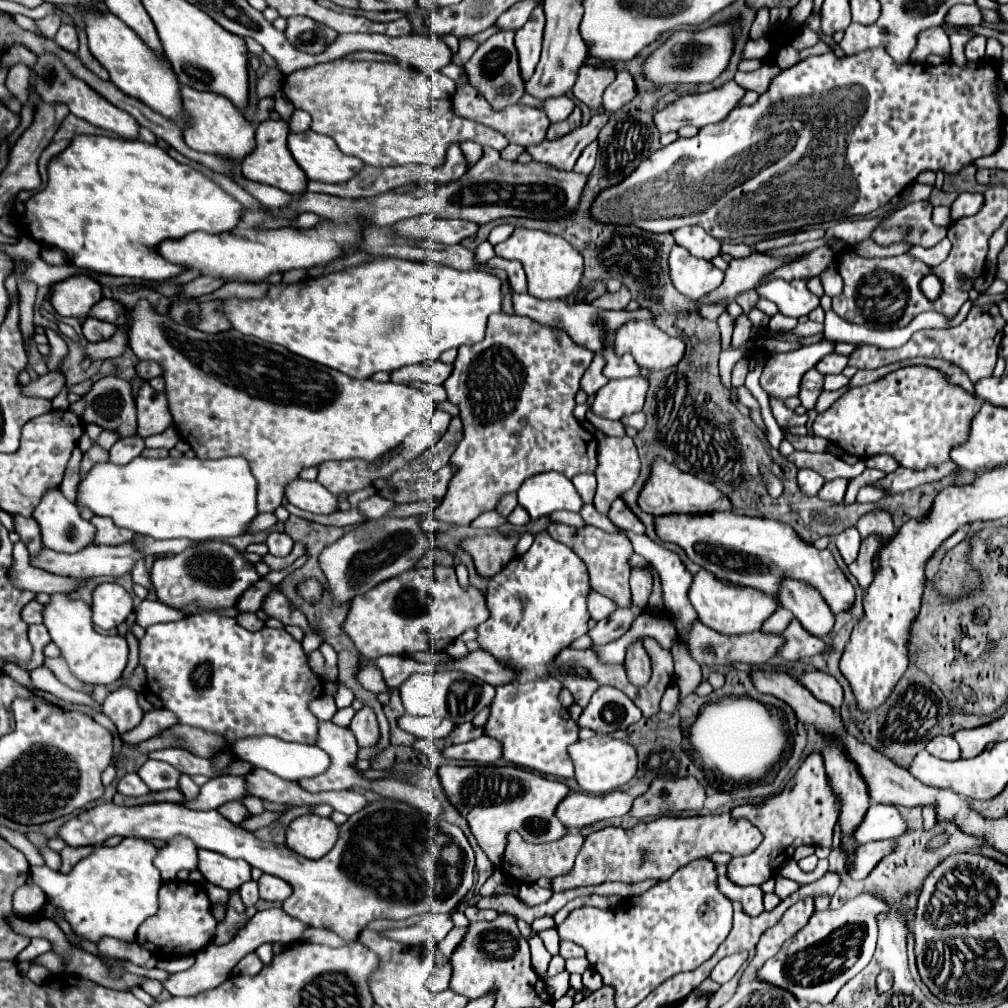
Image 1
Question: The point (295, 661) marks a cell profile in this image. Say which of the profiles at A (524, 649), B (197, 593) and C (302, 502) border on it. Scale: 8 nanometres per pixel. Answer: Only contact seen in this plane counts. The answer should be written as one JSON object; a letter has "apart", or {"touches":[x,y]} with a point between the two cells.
{"A":"apart","B":{"touches":[191,614]},"C":"apart"}

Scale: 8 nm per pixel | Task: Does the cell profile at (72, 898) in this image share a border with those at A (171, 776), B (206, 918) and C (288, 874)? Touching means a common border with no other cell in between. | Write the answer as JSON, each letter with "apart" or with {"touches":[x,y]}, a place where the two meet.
{"A":"apart","B":{"touches":[152,915]},"C":{"touches":[137,837]}}

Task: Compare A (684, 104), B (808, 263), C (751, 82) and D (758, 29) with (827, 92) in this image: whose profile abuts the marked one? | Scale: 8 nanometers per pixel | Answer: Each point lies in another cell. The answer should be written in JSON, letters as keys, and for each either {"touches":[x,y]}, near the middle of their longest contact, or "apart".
{"A":{"touches":[721,120]},"B":"apart","C":{"touches":[769,82]},"D":"apart"}

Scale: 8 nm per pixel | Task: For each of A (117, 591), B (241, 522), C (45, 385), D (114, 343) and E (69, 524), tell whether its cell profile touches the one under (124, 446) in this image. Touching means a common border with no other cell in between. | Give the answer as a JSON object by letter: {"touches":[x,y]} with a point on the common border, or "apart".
{"A":"apart","B":{"touches":[126,463]},"C":"apart","D":"apart","E":"apart"}

